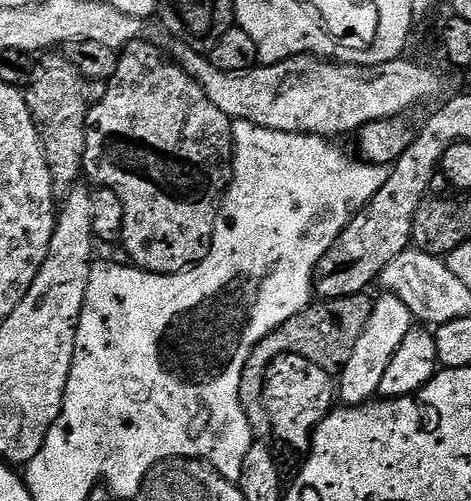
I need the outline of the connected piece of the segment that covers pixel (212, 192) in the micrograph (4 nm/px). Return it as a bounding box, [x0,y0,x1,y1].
[82,42,234,275]

